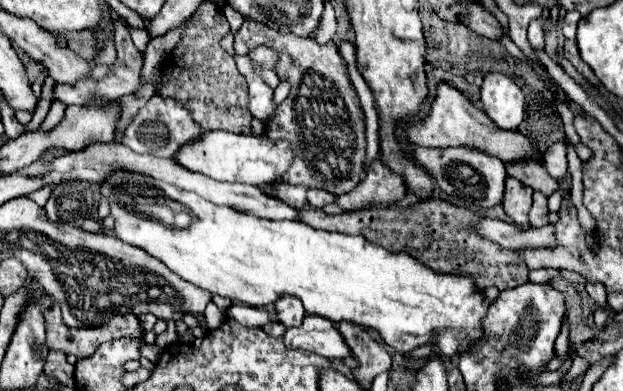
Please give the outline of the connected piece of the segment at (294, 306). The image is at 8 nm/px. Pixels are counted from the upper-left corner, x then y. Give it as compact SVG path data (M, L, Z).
M283 296L281 300L277 300L275 314L277 314L277 320L287 328L299 326L305 318L305 310L301 308L301 302L295 296Z

